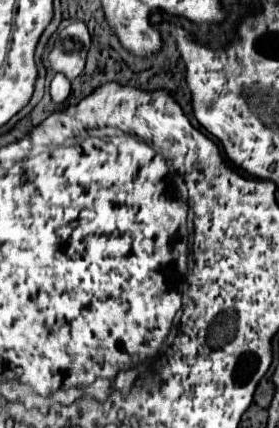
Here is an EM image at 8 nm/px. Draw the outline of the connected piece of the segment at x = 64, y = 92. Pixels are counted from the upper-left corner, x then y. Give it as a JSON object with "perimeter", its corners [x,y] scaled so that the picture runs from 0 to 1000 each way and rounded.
{"perimeter":[[[215,171],[194,175],[194,185],[179,194],[179,231],[186,231],[186,241],[215,245],[244,227],[244,217],[251,217],[251,189]]]}

